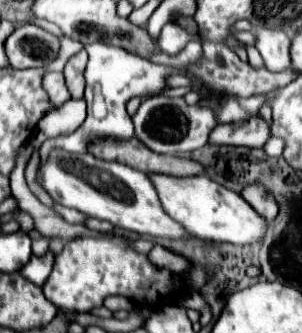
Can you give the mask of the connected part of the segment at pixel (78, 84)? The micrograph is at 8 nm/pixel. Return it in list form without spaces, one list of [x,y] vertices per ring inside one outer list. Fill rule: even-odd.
[[[82,49],[74,57],[70,57],[66,67],[64,67],[66,87],[68,87],[68,91],[70,91],[70,95],[74,99],[82,99],[84,97],[84,69],[86,69],[86,61],[88,61],[88,53],[84,53],[84,49]]]

